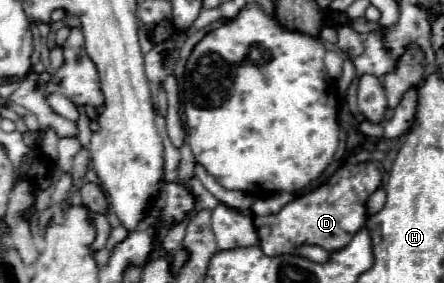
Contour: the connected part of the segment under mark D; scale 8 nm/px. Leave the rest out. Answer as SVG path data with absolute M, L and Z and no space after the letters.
M374 162L350 164L338 168L332 178L320 188L296 196L280 212L270 216L254 216L254 228L258 232L260 248L266 256L296 254L300 244L322 246L328 252L336 252L348 244L352 234L366 226L368 198L380 188L382 174Z

